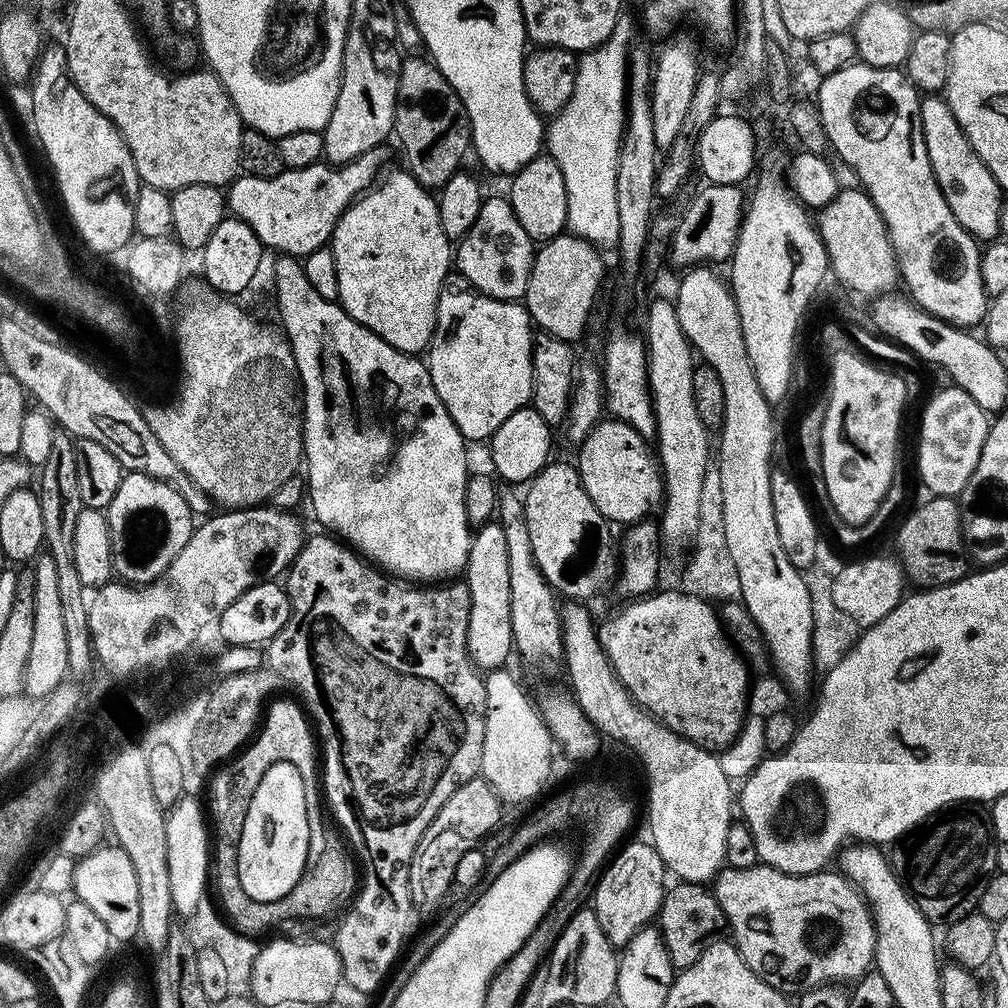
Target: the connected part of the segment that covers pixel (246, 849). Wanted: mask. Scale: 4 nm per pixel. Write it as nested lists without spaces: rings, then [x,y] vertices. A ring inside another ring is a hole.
[[[309,801],[303,804],[250,804],[250,810],[242,826],[242,838],[238,846],[237,872],[242,890],[258,903],[274,903],[294,889],[301,875],[308,868],[308,845],[313,843],[312,828],[308,825]]]

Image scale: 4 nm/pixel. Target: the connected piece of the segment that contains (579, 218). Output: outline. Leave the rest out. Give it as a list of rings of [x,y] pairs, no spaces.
[[[621,14],[618,22],[614,26],[614,30],[610,34],[610,38],[606,38],[606,42],[602,42],[597,48],[591,48],[590,51],[583,53],[576,61],[576,81],[574,82],[574,94],[570,98],[570,102],[566,102],[566,106],[561,112],[557,112],[551,117],[546,124],[546,152],[554,158],[554,162],[558,162],[558,170],[562,170],[562,178],[566,178],[566,194],[568,195],[568,223],[567,231],[574,236],[580,236],[589,243],[595,245],[600,250],[619,245],[620,231],[618,230],[618,198],[614,194],[616,189],[616,175],[618,174],[618,158],[620,157],[620,143],[624,137],[624,121],[626,119],[626,101],[628,98],[628,58],[630,49],[633,47],[632,41],[632,20],[628,14]]]

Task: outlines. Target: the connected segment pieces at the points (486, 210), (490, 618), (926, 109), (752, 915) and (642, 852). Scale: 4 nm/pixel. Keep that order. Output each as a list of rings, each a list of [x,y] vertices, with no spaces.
[[[489,195],[485,199],[482,210],[478,210],[478,218],[474,218],[474,226],[470,226],[470,230],[458,242],[454,252],[454,264],[457,269],[460,267],[461,274],[465,276],[463,279],[483,296],[495,300],[519,301],[527,289],[527,280],[531,276],[534,242],[528,237],[526,230],[522,230],[522,222],[518,222],[512,209],[512,201],[503,195],[500,196]]]
[[[499,522],[479,525],[471,537],[466,583],[470,590],[467,650],[473,665],[484,672],[497,671],[512,656],[513,632],[510,612],[510,569],[506,535]]]
[[[928,94],[921,99],[922,134],[926,138],[926,154],[934,170],[934,178],[946,198],[946,206],[972,237],[991,242],[1001,235],[1000,207],[1002,189],[990,170],[972,150],[966,134],[958,126],[958,118],[950,110],[947,99],[940,94]]]
[[[759,862],[753,868],[725,866],[720,869],[714,881],[714,895],[716,901],[722,906],[724,918],[730,932],[732,928],[733,937],[731,936],[731,939],[742,954],[746,966],[750,966],[750,970],[754,970],[754,974],[758,974],[758,978],[762,978],[767,984],[774,986],[774,990],[785,994],[799,994],[810,992],[814,988],[840,986],[845,983],[843,980],[848,980],[847,982],[861,980],[873,967],[876,958],[876,921],[872,919],[872,909],[869,908],[868,901],[864,899],[859,888],[851,880],[846,879],[839,871],[825,870],[815,872],[814,874],[806,874],[805,876],[795,876]]]
[[[644,842],[625,843],[601,873],[592,902],[599,925],[607,940],[615,948],[623,948],[634,934],[641,931],[654,917],[659,915],[661,902],[668,889],[668,871],[661,855],[653,845]]]

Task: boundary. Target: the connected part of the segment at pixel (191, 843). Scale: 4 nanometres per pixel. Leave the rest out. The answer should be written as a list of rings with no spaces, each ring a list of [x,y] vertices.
[[[181,796],[167,813],[166,862],[169,866],[170,898],[175,915],[189,918],[198,910],[198,904],[206,898],[204,887],[210,884],[210,828],[206,823],[206,812],[197,797]]]

